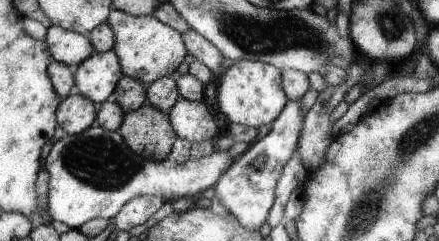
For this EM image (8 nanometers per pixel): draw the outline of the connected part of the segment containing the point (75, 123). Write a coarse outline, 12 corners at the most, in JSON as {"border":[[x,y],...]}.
{"border":[[78,94],[58,107],[59,126],[68,135],[86,132],[98,105]]}

